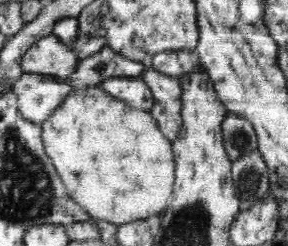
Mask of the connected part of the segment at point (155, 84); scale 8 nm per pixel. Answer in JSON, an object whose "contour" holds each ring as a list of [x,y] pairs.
{"contour":[[[147,67],[141,79],[153,93],[152,118],[163,135],[173,141],[181,128],[181,87],[178,78],[165,75]]]}

